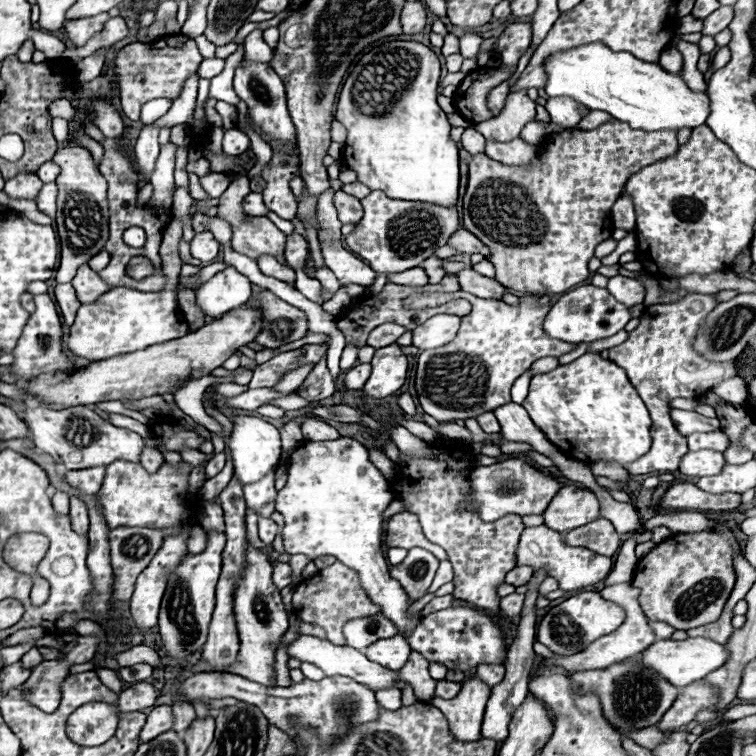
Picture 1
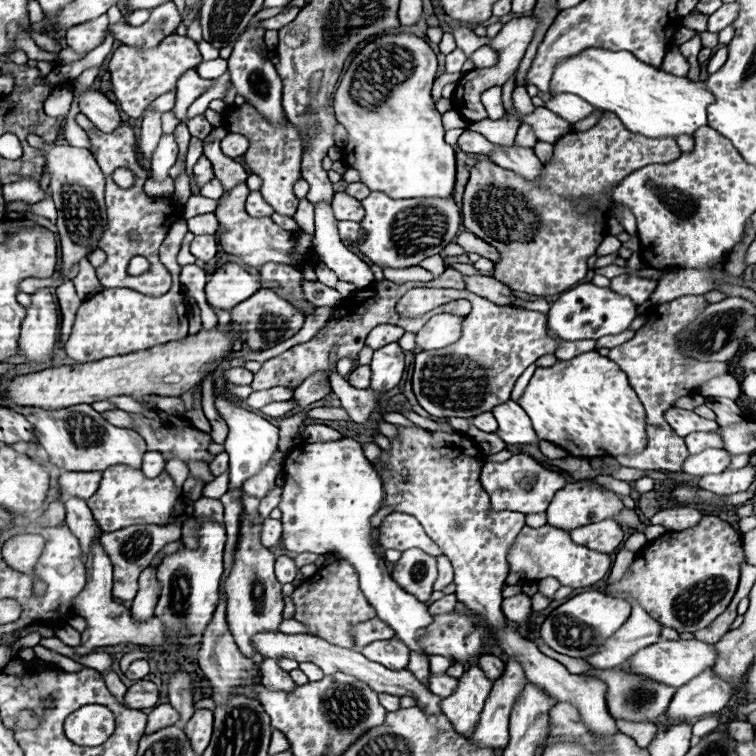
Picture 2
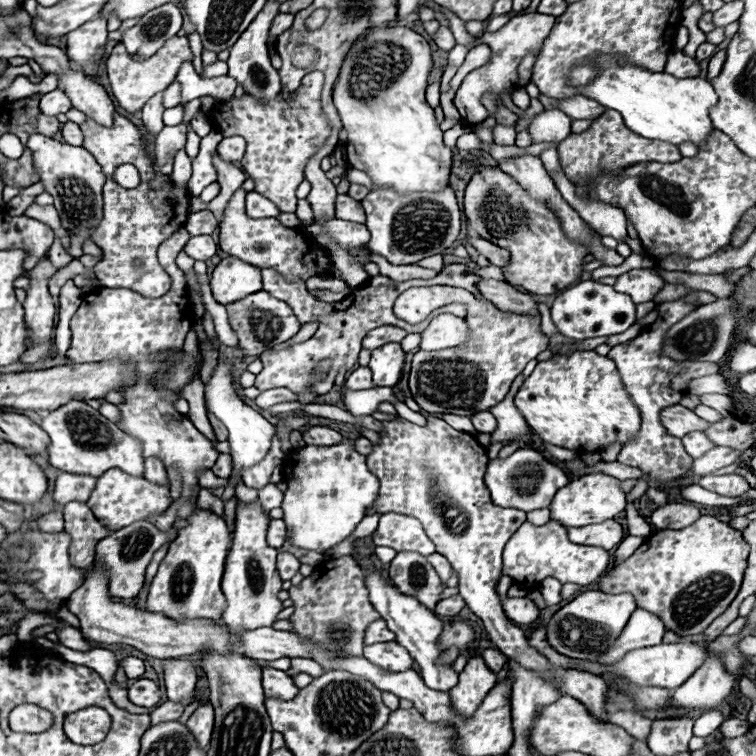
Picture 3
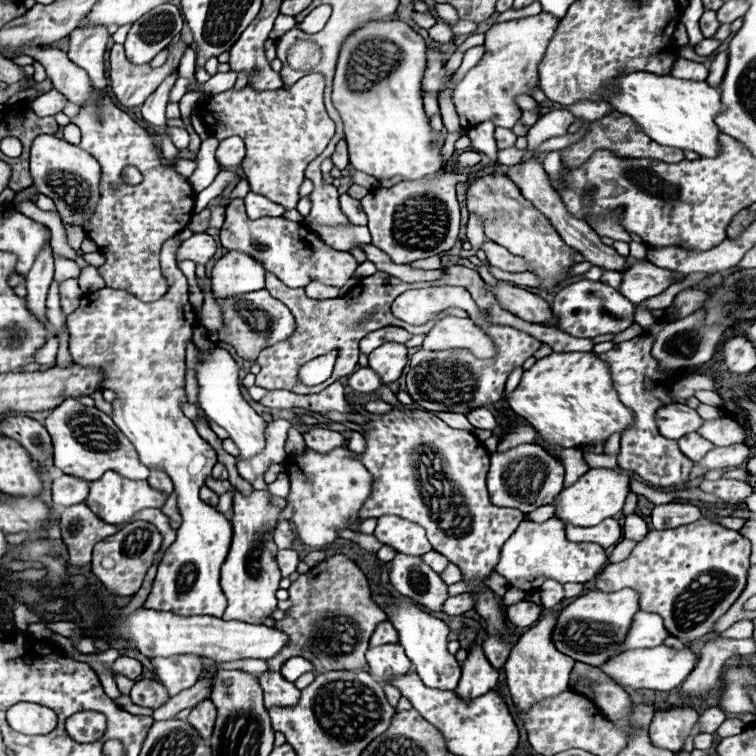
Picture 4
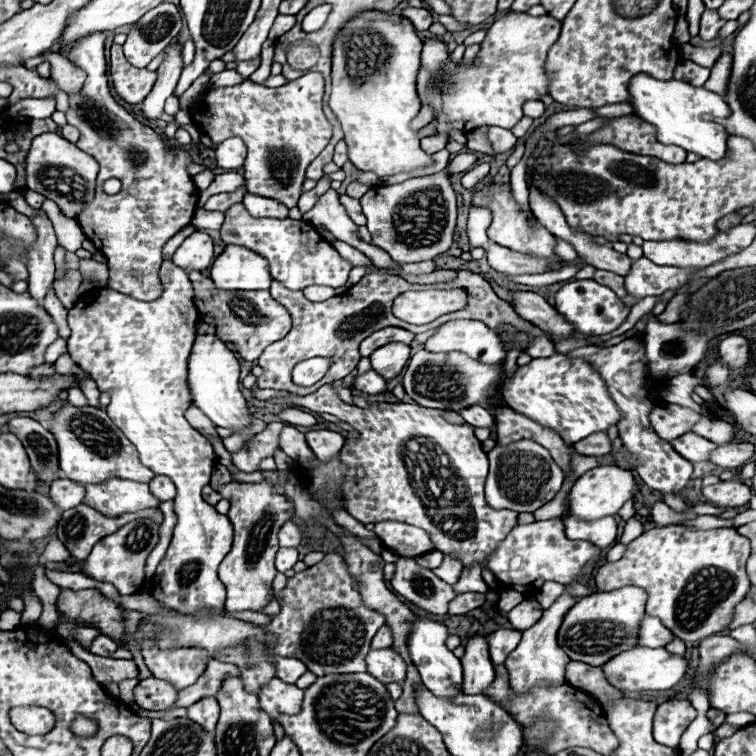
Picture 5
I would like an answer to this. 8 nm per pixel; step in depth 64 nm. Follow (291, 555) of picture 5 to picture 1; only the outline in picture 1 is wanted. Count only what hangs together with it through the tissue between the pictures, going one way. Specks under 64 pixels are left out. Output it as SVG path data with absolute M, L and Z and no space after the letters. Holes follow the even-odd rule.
M286 562L276 564L276 566L274 566L272 580L274 580L274 584L276 584L276 588L278 588L278 590L282 590L282 588L290 586L290 582L292 582L292 570L290 570L290 566L288 566Z

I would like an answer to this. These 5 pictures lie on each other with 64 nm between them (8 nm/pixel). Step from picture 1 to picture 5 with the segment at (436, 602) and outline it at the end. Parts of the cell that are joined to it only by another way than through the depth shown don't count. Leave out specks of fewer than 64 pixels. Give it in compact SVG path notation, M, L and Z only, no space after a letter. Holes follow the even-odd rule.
M466 592L466 594L458 594L456 600L452 600L448 604L448 614L454 616L454 614L466 614L474 608L480 608L484 604L484 594L480 592Z

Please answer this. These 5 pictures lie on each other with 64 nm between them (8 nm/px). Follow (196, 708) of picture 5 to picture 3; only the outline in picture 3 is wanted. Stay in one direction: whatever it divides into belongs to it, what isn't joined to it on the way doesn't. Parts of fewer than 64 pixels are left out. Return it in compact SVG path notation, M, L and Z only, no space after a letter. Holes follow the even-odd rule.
M200 706L186 722L186 728L194 734L200 748L208 746L212 726L214 726L214 710L212 710L212 706Z

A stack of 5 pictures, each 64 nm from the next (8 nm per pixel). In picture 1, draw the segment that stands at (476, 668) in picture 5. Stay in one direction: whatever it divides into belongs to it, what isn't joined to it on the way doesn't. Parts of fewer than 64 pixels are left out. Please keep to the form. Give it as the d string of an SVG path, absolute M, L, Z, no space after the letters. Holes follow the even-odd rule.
M474 676L462 682L460 696L456 700L441 700L434 697L432 705L436 706L448 718L450 734L458 742L478 742L482 740L480 728L484 720L484 708L490 698L490 690L480 684Z

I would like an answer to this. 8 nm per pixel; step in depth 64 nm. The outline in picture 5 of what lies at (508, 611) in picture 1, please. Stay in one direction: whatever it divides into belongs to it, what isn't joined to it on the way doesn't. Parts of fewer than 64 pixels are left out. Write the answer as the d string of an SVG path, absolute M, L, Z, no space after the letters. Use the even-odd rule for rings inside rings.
M524 600L518 606L514 606L508 612L508 620L516 630L528 630L532 624L536 624L542 616L542 608L536 600Z

